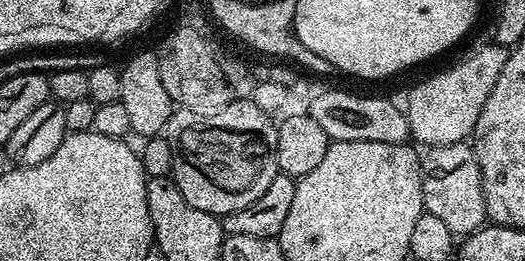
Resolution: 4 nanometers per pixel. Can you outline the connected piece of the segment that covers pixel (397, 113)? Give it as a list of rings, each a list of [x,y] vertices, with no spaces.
[[[324,91],[320,94],[317,92],[313,96],[308,114],[332,141],[373,141],[402,145],[410,137],[407,112],[384,97],[358,97],[346,91]]]

